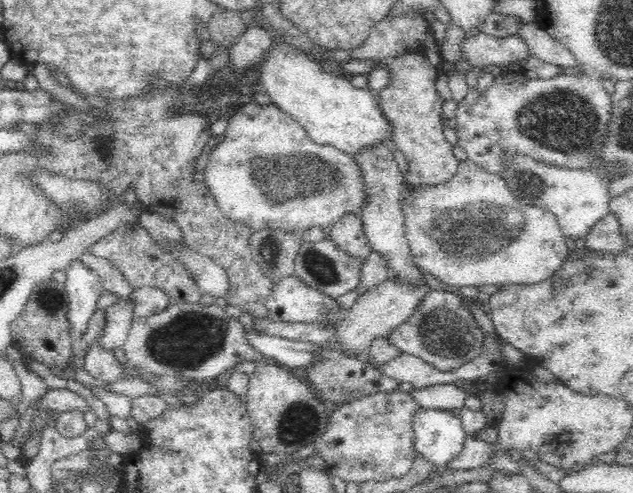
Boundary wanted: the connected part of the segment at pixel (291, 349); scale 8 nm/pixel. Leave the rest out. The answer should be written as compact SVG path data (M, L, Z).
M252 329L245 332L245 337L250 346L265 354L270 358L270 361L275 361L280 366L285 365L287 368L312 366L316 362L317 354L323 347L326 347L326 345L298 342L266 335L266 333L256 333Z

